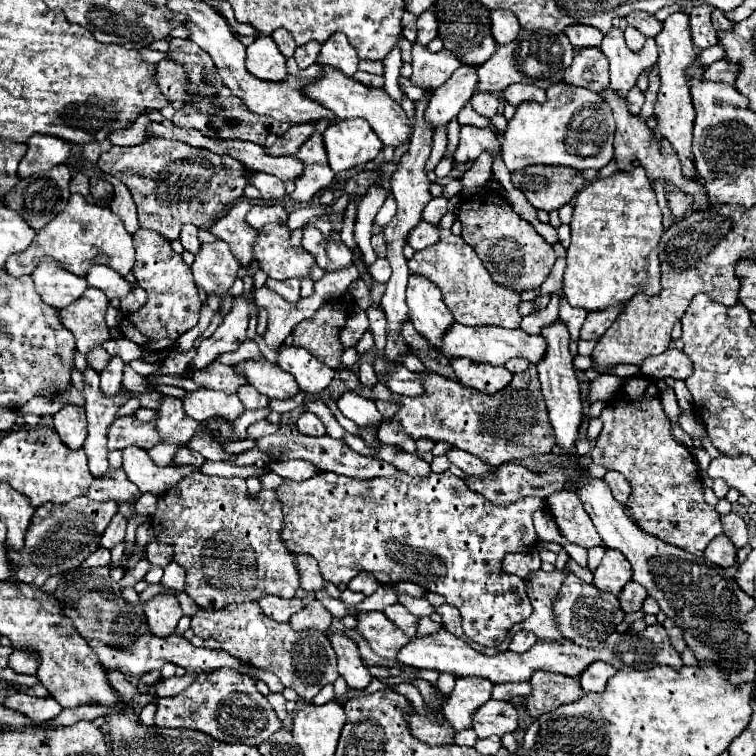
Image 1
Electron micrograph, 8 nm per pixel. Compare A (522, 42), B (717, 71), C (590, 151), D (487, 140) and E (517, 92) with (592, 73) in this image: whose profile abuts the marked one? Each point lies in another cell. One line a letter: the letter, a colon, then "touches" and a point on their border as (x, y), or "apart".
A: touches (569, 65)
B: apart
C: touches (580, 86)
D: apart
E: apart

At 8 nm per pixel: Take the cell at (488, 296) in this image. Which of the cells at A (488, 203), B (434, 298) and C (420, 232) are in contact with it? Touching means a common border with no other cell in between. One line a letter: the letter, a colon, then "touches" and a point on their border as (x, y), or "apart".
A: touches (486, 266)
B: touches (440, 293)
C: touches (434, 242)

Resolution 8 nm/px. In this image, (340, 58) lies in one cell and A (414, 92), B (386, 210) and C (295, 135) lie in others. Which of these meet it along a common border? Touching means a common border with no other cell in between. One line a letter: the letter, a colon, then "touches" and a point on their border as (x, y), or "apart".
A: apart
B: apart
C: apart

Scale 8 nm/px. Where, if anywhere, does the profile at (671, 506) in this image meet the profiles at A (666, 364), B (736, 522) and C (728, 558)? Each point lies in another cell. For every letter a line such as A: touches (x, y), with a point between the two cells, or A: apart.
A: touches (648, 376)
B: touches (721, 524)
C: touches (710, 542)

